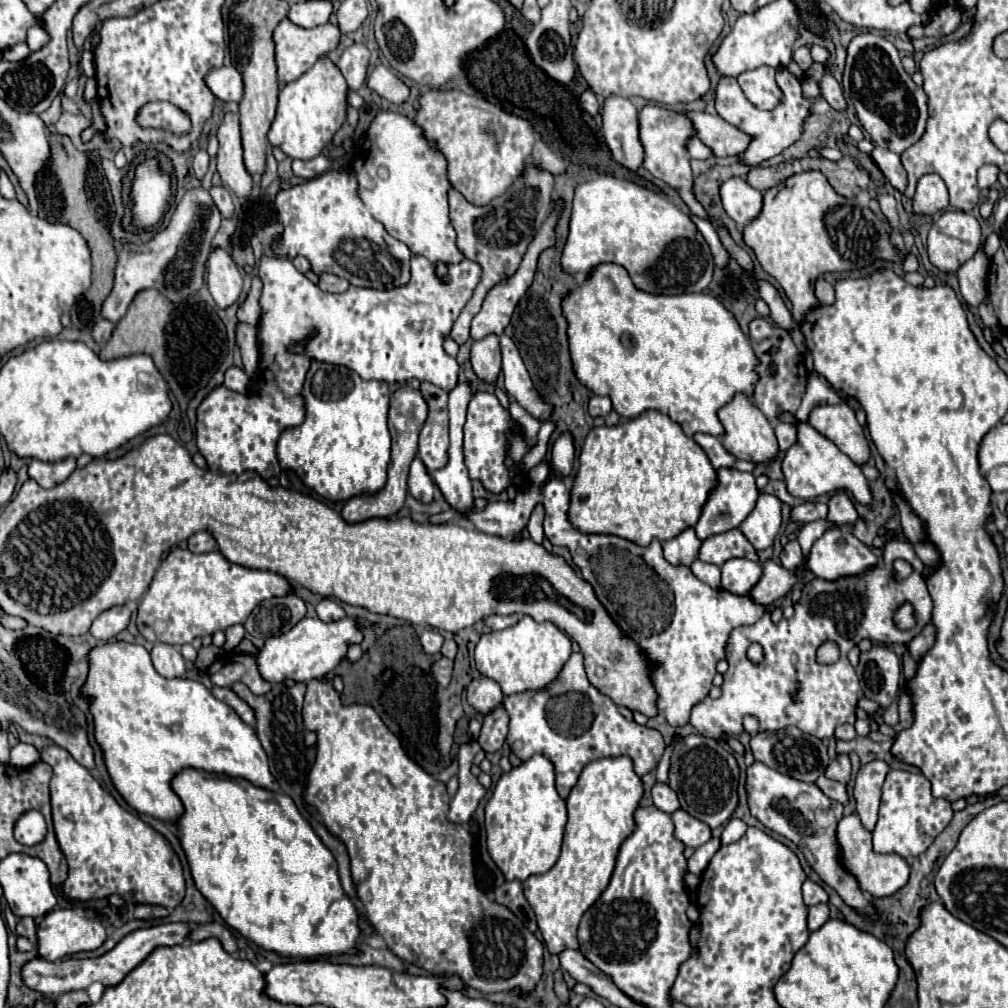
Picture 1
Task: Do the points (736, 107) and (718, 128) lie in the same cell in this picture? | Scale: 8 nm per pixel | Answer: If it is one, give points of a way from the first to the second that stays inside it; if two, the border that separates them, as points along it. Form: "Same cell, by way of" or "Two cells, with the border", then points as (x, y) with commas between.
Two cells, with the border (717, 113), (721, 118), (731, 121), (737, 130), (749, 136), (749, 145), (746, 147), (746, 150), (739, 154), (739, 157)

